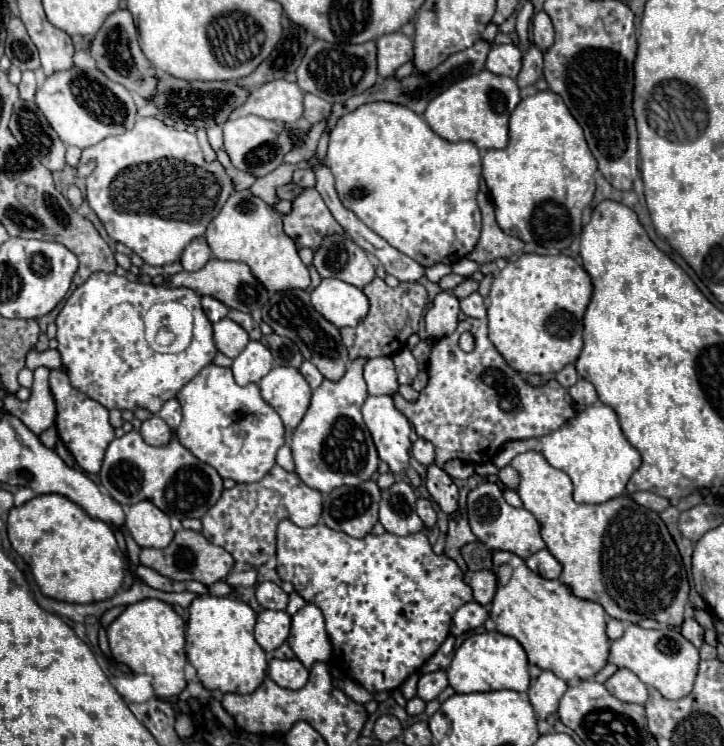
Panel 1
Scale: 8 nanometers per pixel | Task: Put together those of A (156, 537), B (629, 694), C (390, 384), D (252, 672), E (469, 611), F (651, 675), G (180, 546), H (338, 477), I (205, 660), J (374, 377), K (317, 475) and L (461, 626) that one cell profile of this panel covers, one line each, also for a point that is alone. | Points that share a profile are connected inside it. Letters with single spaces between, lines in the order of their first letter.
A
B
C J
D I
E L
F
G
H K

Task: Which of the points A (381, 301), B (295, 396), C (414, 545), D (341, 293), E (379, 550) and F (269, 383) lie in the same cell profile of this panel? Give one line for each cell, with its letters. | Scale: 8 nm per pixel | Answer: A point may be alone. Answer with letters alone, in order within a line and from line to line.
A
B F
C E
D

